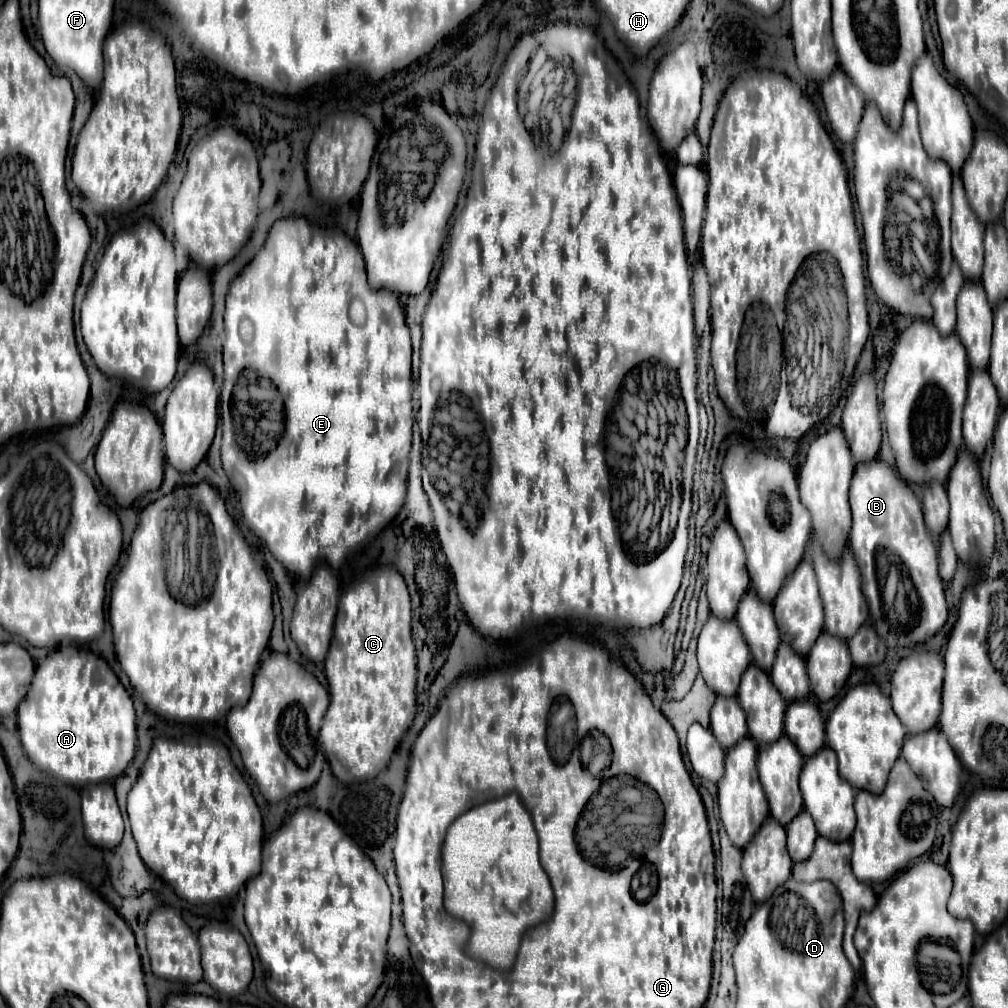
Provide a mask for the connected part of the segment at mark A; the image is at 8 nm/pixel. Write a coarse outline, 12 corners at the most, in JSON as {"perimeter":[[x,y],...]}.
{"perimeter":[[49,653],[17,709],[33,765],[69,783],[135,757],[105,659]]}

